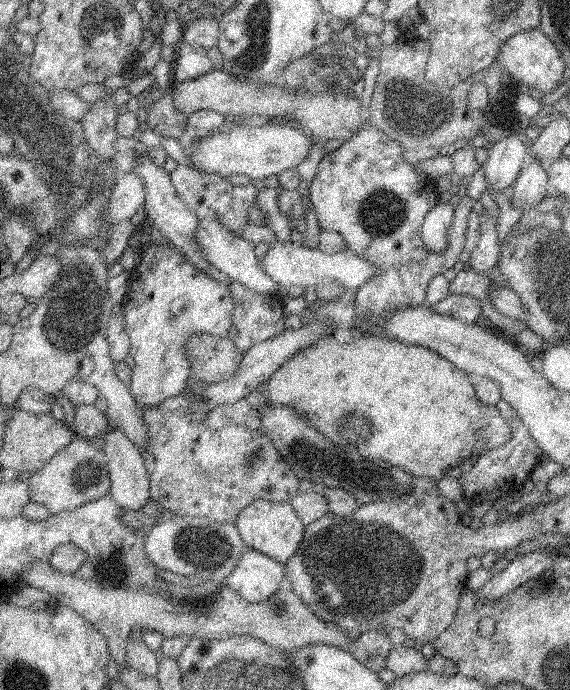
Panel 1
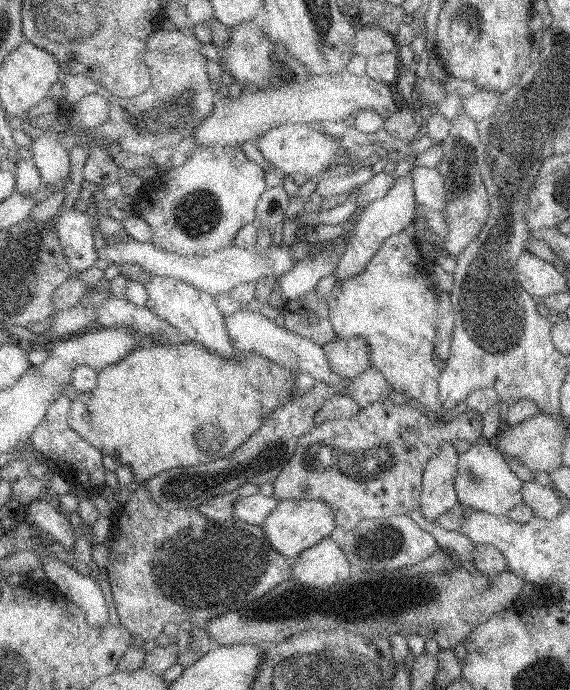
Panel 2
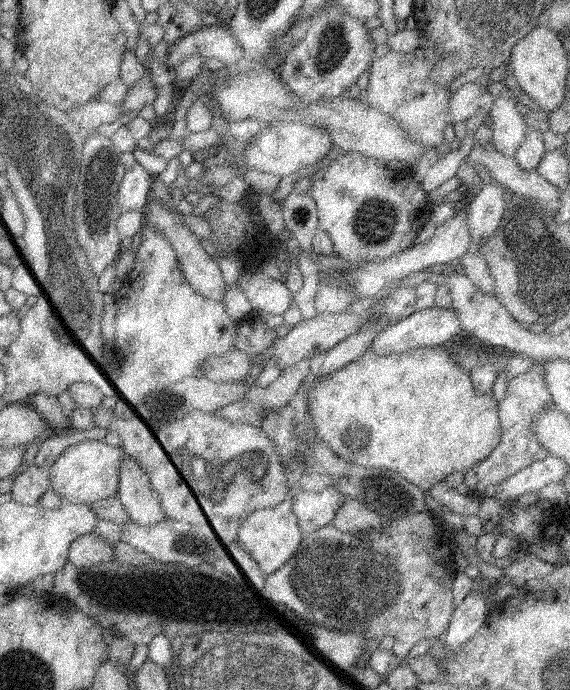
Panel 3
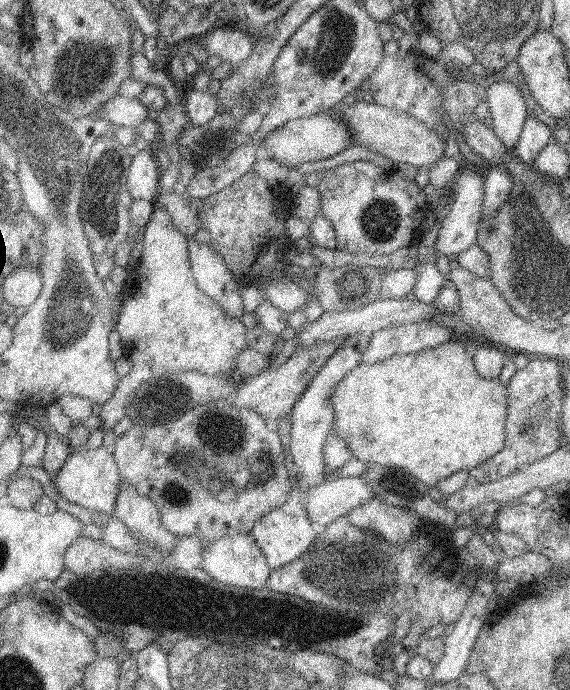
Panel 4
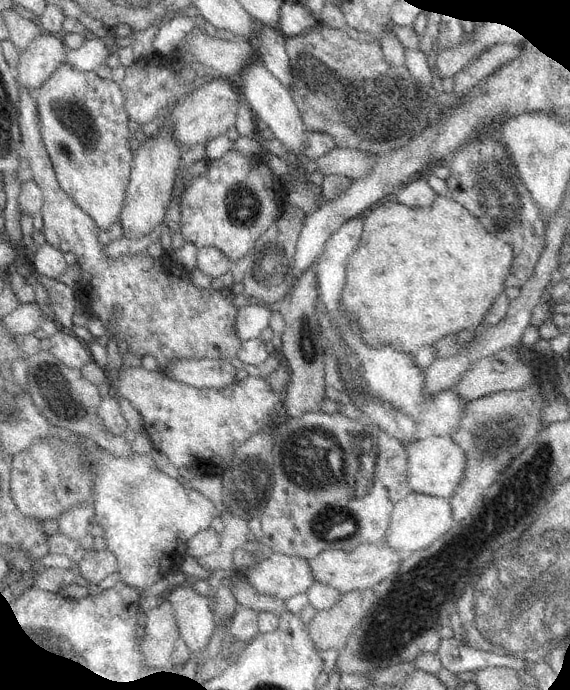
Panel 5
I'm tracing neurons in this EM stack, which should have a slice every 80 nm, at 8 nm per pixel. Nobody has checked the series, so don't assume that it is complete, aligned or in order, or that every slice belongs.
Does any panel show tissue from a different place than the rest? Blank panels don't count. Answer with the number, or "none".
none

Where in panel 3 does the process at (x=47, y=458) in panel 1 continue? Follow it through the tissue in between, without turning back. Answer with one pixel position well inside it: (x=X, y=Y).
(x=15, y=425)

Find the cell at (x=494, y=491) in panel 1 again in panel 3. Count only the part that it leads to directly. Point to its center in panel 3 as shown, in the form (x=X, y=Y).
(x=526, y=396)

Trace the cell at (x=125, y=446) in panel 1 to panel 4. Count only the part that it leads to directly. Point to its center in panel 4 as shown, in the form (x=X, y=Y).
(x=142, y=515)

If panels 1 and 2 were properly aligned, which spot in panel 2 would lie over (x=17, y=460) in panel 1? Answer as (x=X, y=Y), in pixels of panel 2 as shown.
(x=539, y=465)

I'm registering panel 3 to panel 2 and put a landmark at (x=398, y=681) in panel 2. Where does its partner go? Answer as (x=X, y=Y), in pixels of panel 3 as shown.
(x=178, y=680)

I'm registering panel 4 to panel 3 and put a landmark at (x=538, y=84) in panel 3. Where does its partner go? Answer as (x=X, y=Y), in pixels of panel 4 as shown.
(x=539, y=83)

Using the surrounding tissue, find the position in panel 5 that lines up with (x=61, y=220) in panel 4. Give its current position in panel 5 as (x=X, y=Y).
(x=51, y=440)

